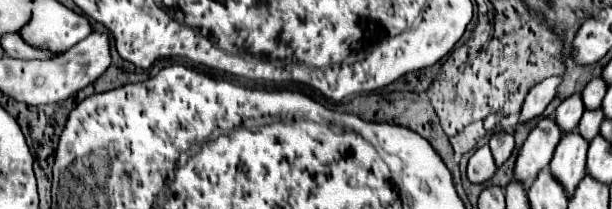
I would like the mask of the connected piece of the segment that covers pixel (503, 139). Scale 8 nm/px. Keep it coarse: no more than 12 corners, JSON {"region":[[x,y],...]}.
{"region":[[494,133],[488,147],[496,167],[510,157],[514,137]]}

